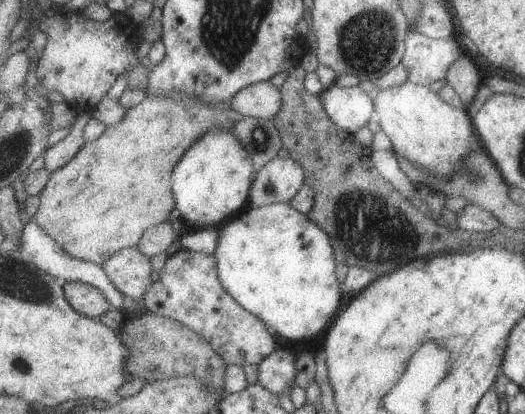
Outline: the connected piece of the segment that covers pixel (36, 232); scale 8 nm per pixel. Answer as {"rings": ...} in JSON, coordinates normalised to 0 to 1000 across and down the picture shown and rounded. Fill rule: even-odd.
{"rings":[[[67,529],[48,534],[46,556],[42,558],[42,594],[57,616],[59,626],[84,657],[95,659],[112,674],[120,671],[124,681],[158,681],[187,693],[206,717],[211,737],[238,758],[230,729],[234,727],[236,708],[230,708],[230,703],[219,693],[211,671],[202,662],[200,647],[177,633],[152,628],[150,623],[139,621],[133,611],[128,611]]]}

